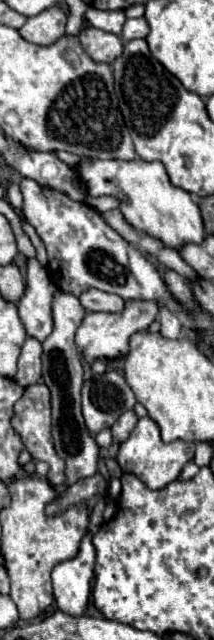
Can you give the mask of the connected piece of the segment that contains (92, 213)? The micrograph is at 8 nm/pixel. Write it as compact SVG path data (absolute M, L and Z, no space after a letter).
M29 178L21 180L21 192L23 192L23 216L43 240L49 256L49 272L61 290L79 296L87 288L97 288L103 292L117 294L123 300L165 298L169 310L187 312L181 304L177 304L171 298L165 282L157 272L153 274L153 278L143 280L143 284L135 276L131 276L129 254L127 254L129 244L103 220L103 216L95 208L87 206L85 202L75 202L57 190L43 188Z

